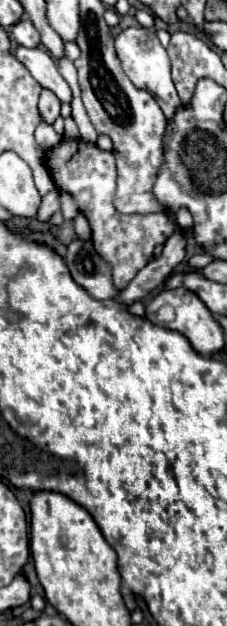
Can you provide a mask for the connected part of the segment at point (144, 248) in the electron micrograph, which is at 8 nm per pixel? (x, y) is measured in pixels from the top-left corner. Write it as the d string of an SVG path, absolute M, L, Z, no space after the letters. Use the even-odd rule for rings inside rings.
M61 138L61 142L49 148L43 154L45 168L51 172L55 186L61 192L67 192L79 204L79 210L89 220L93 230L93 246L97 254L111 266L113 286L123 290L135 274L151 260L153 248L165 243L173 231L175 224L169 220L167 213L153 214L121 214L113 206L113 186L115 186L115 158L109 150L101 150L93 142L85 142L83 138Z

